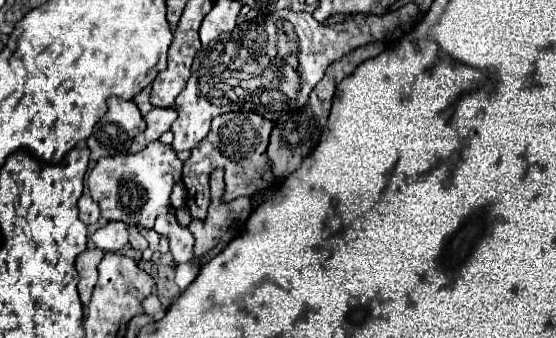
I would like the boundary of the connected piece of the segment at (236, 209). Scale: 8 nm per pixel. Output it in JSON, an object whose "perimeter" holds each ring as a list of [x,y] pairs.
{"perimeter":[[[216,169],[210,175],[210,187],[212,187],[212,203],[210,203],[206,219],[204,221],[194,219],[188,227],[196,239],[194,257],[204,257],[218,243],[228,243],[232,239],[232,235],[236,235],[236,227],[238,227],[238,233],[242,231],[246,213],[248,213],[248,217],[252,213],[248,197],[240,197],[230,203],[222,199],[224,173],[220,169]]]}

